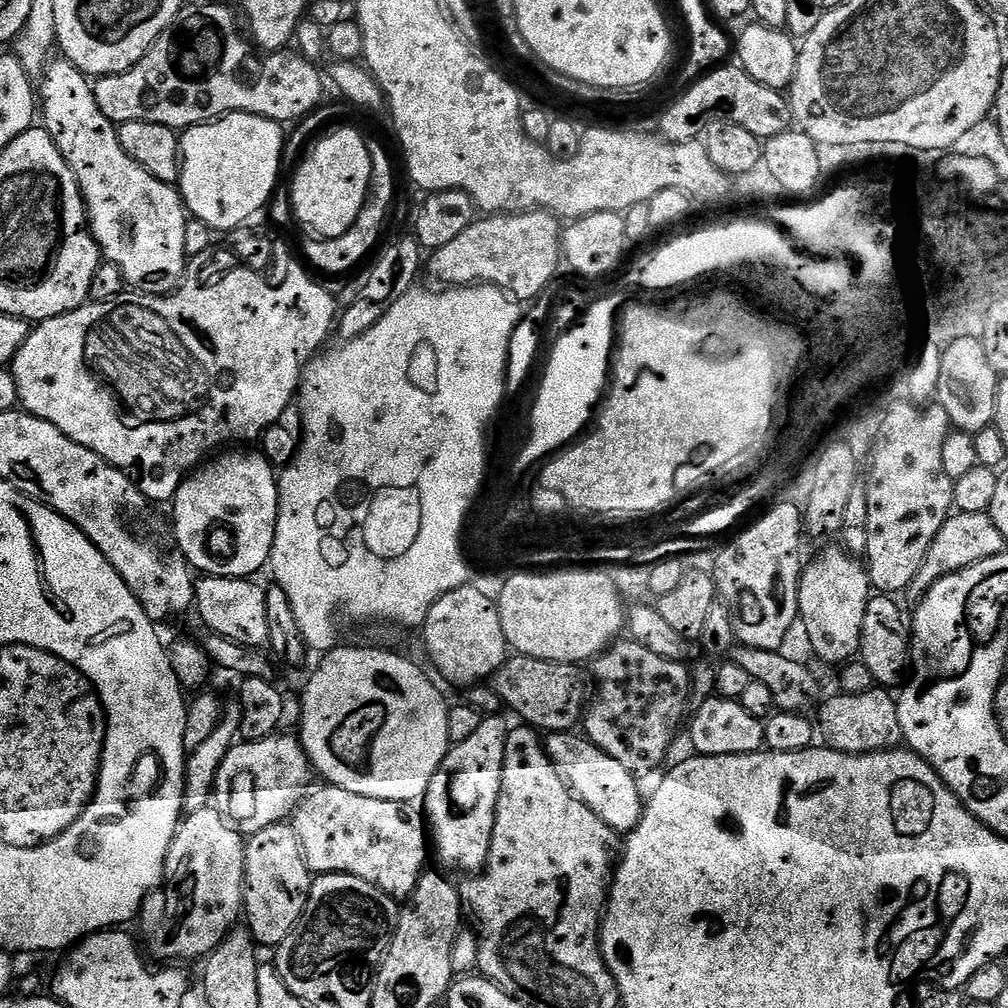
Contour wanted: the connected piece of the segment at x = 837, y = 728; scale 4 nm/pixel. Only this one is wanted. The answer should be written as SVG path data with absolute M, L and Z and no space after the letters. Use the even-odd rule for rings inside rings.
M879 686L872 687L866 693L837 694L819 705L818 728L826 739L827 747L836 748L846 754L861 756L867 752L884 752L897 747L904 740L902 708L892 697L891 691Z

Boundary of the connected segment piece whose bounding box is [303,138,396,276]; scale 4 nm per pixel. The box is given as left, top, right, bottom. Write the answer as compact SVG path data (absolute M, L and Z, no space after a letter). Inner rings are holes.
M374 138L368 140L368 153L372 159L372 181L368 183L368 197L358 214L354 218L354 226L346 230L338 238L308 238L304 244L303 259L313 264L320 272L329 272L332 276L340 276L351 268L356 268L368 255L373 255L372 247L380 240L384 232L384 223L388 220L388 211L392 208L392 199L396 196L396 176L392 173L392 160L388 152Z

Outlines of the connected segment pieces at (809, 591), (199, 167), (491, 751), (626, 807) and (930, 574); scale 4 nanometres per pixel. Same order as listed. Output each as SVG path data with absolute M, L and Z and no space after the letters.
M843 547L828 548L818 553L812 565L803 569L798 620L802 628L804 624L804 632L808 635L808 644L813 654L822 663L844 666L859 657L862 618L866 618L866 606L873 595L867 567Z
M230 112L219 120L183 129L180 136L180 178L178 191L184 207L195 219L206 222L217 233L227 234L233 228L249 223L260 207L267 205L280 179L280 160L284 157L286 132L273 120L249 112Z
M501 715L483 717L474 735L466 738L466 742L449 747L430 786L423 794L422 811L426 817L427 831L430 833L430 844L434 849L434 856L445 864L443 865L445 869L457 868L458 871L464 872L460 874L476 874L488 863L498 810L498 798L502 790L504 751L509 731L510 724L507 724Z
M553 732L547 737L546 747L548 757L559 768L583 804L590 806L590 810L594 810L606 822L606 826L610 826L616 833L633 832L642 818L646 803L645 797L640 797L637 773L626 770L618 758L610 758L606 750L599 748L583 734Z
M956 512L949 515L942 530L938 530L938 538L934 538L918 574L912 580L912 585L906 589L907 595L912 595L913 598L925 596L934 586L934 582L938 582L942 577L974 566L986 558L994 558L1005 551L1006 542L1002 538L1002 530L998 530L998 526L994 526L994 518L987 512L978 514Z

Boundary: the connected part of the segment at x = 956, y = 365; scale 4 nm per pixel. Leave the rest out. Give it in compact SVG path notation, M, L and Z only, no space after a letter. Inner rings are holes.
M963 334L943 349L941 377L938 378L935 399L946 410L949 421L961 432L973 434L989 427L996 418L996 395L1001 377L990 364L979 335Z

